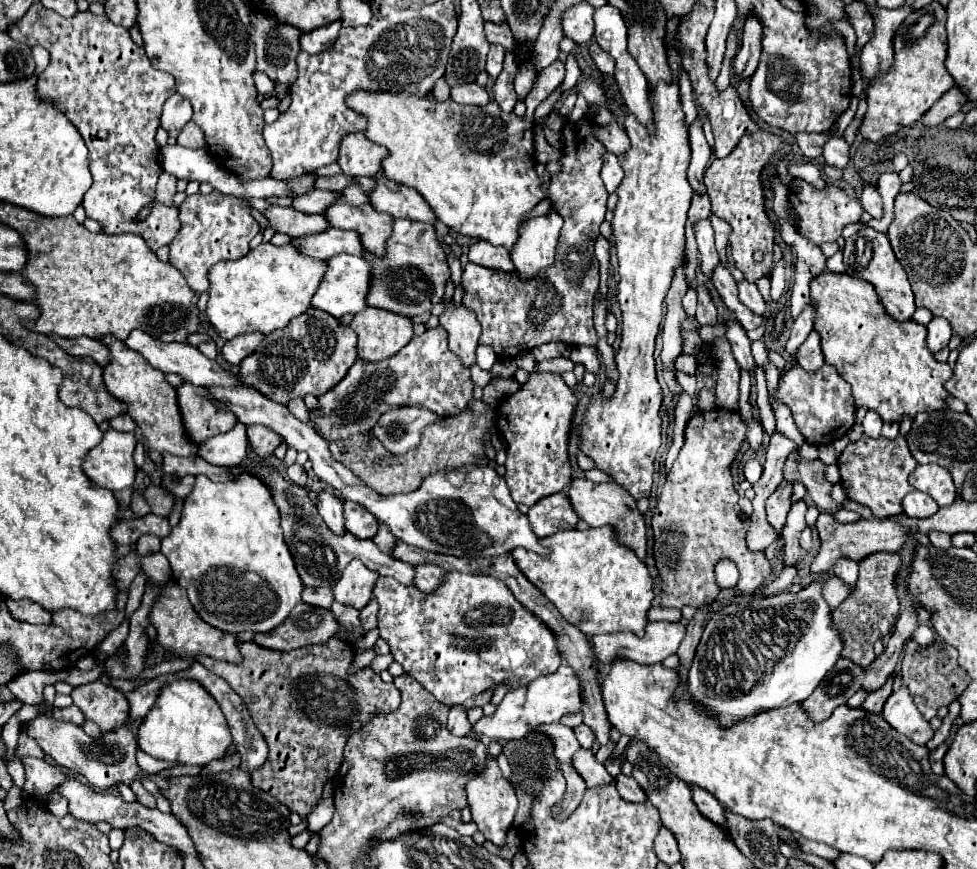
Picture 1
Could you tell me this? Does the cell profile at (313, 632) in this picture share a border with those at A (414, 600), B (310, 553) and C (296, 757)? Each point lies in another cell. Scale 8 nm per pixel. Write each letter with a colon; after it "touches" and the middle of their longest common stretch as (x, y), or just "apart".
A: apart
B: apart
C: touches (291, 649)

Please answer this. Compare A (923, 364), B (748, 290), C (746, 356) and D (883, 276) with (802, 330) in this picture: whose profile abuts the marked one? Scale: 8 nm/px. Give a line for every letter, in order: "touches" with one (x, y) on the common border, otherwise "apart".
A: touches (815, 313)
B: apart
C: apart
D: apart

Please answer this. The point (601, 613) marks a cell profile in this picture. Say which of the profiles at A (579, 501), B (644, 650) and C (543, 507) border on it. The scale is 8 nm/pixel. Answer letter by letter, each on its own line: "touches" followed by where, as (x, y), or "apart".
A: touches (619, 540)
B: touches (623, 631)
C: touches (557, 531)

